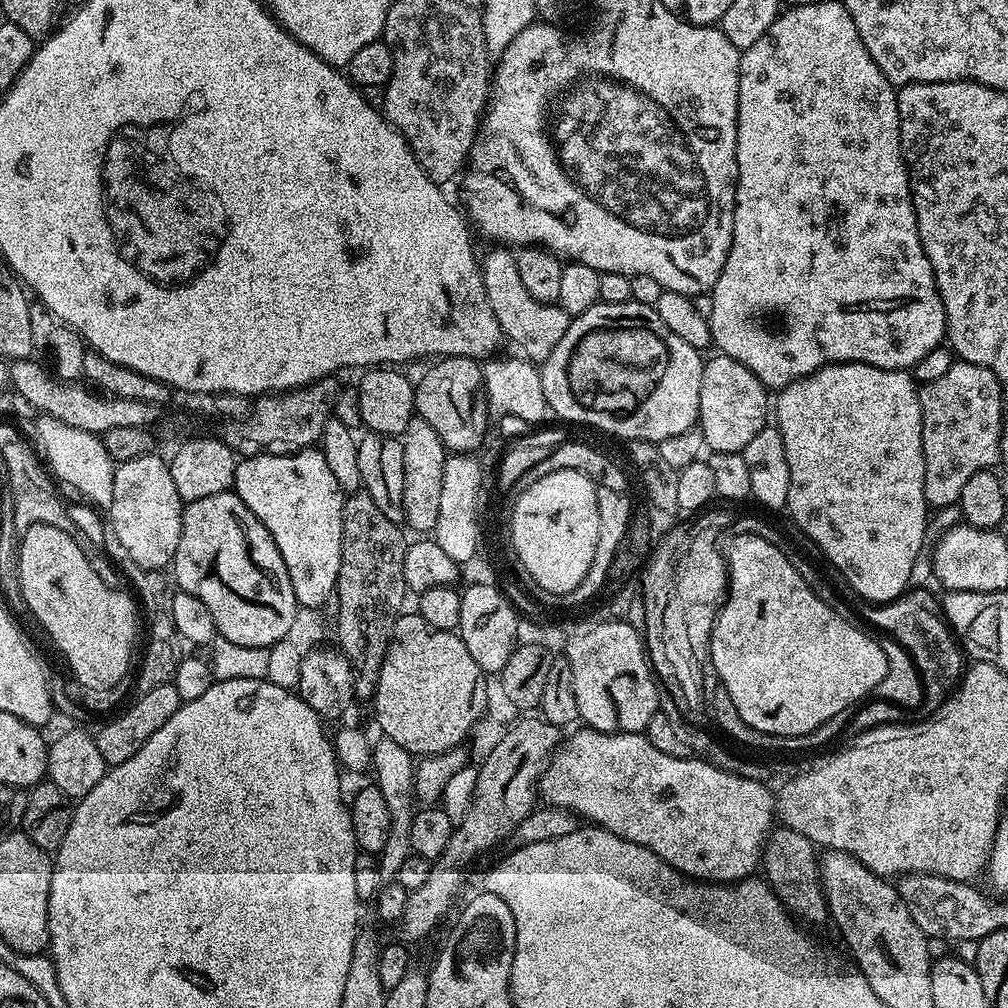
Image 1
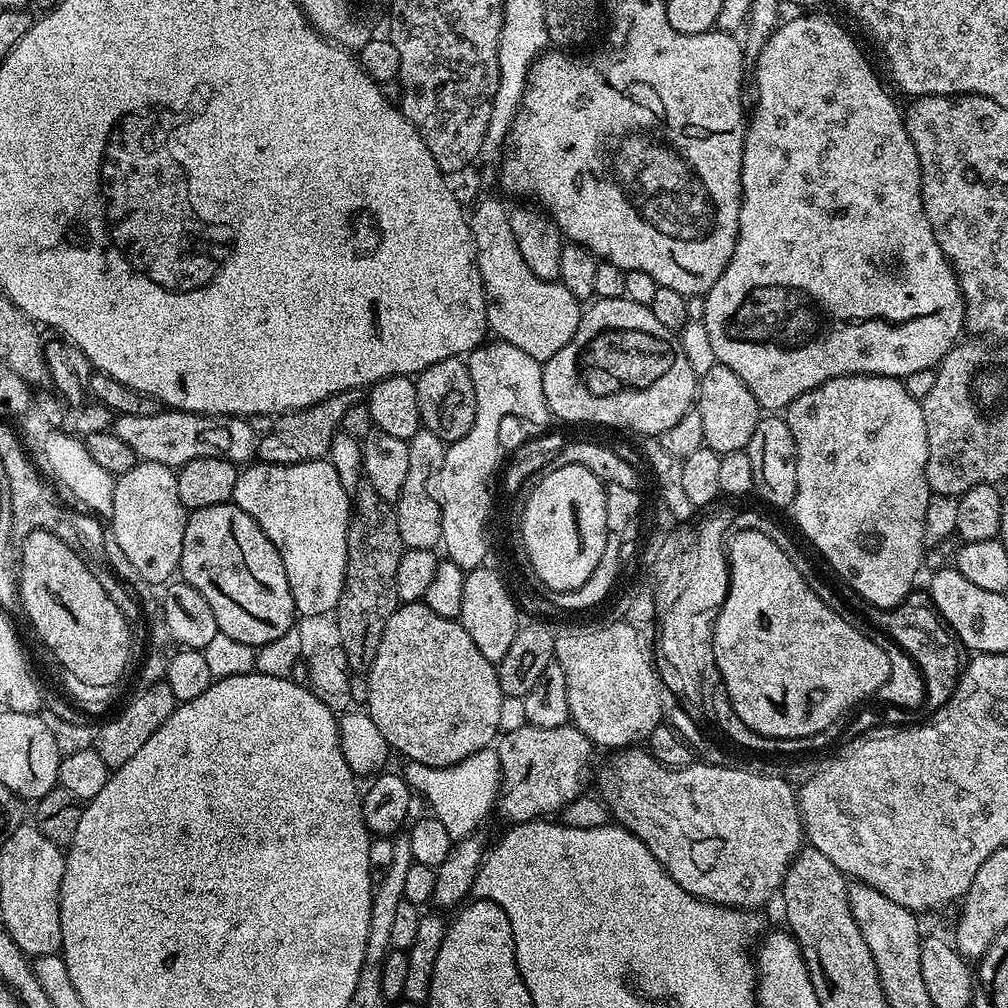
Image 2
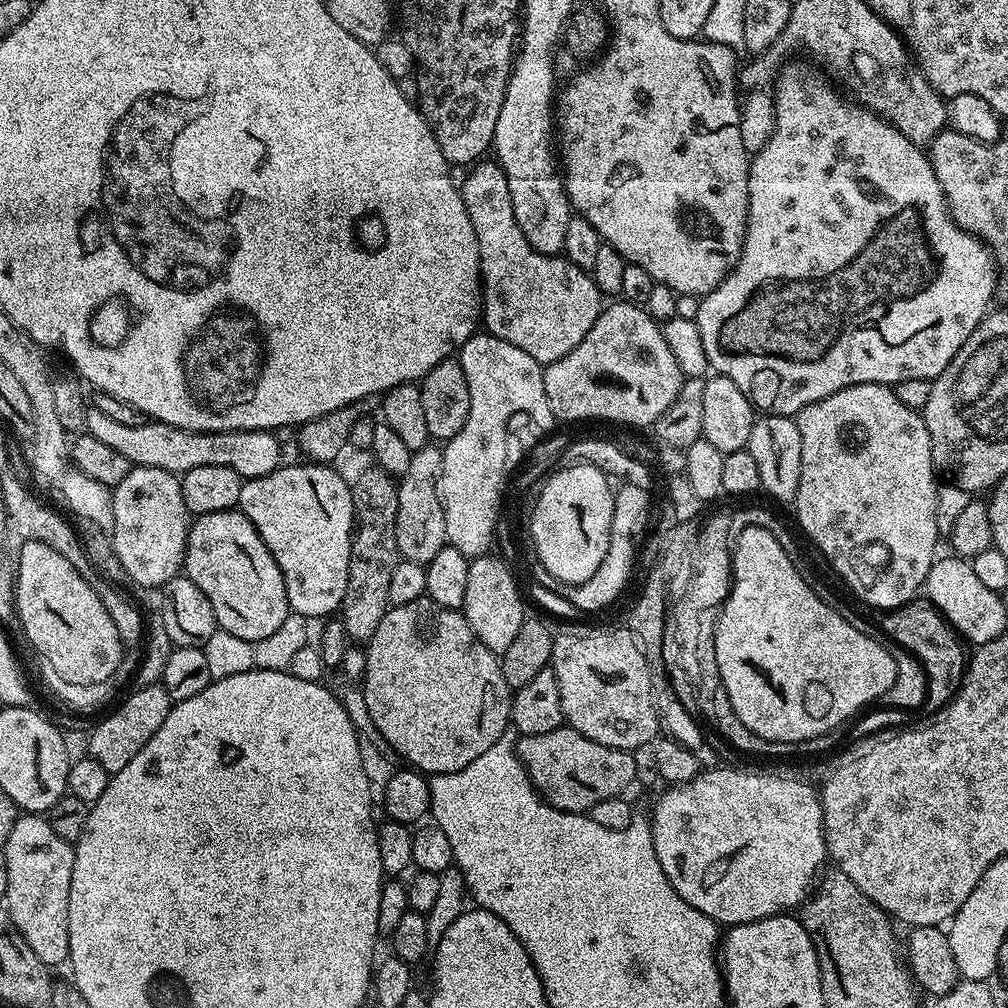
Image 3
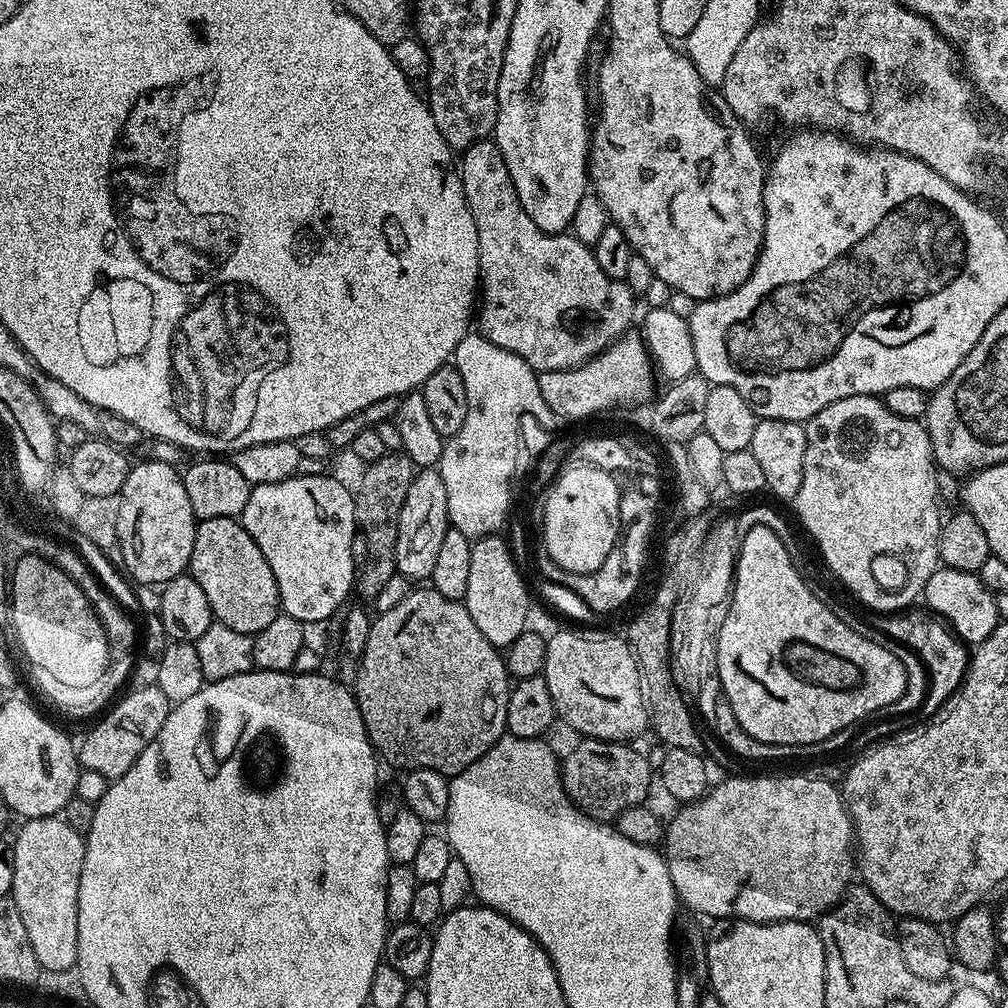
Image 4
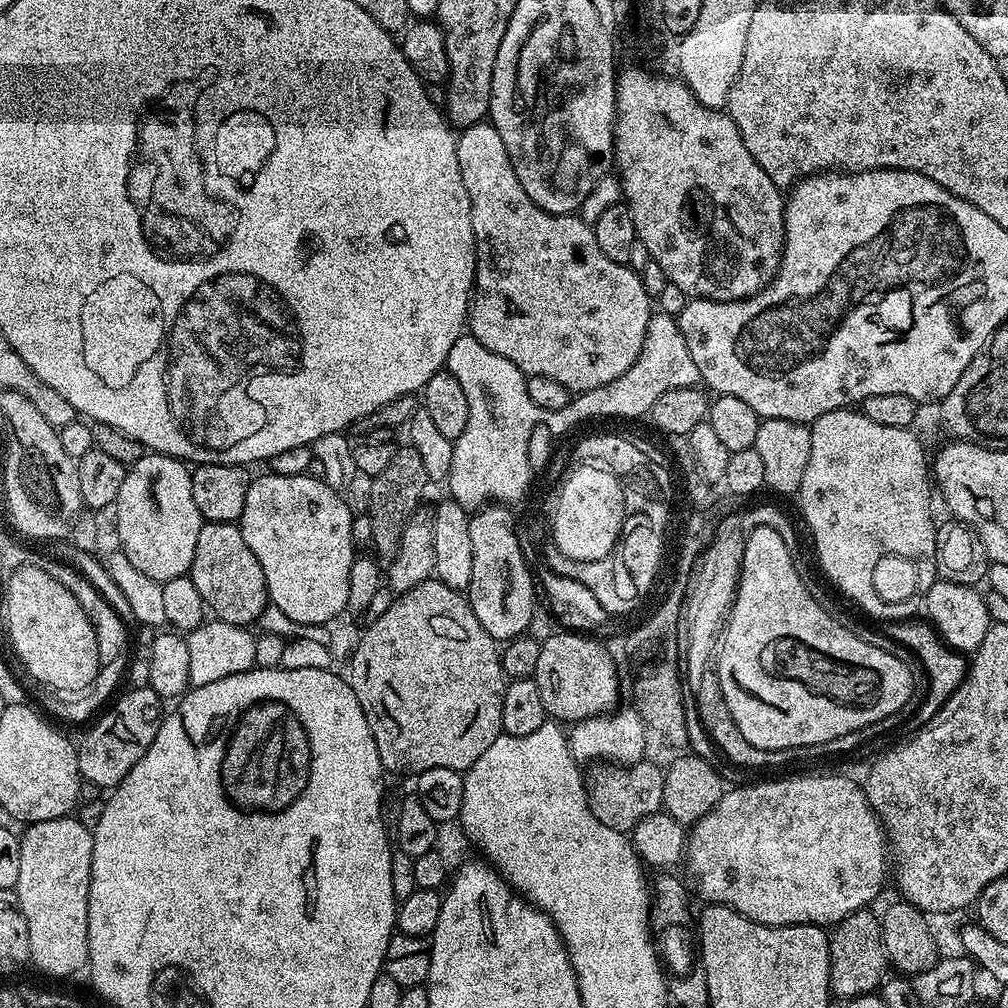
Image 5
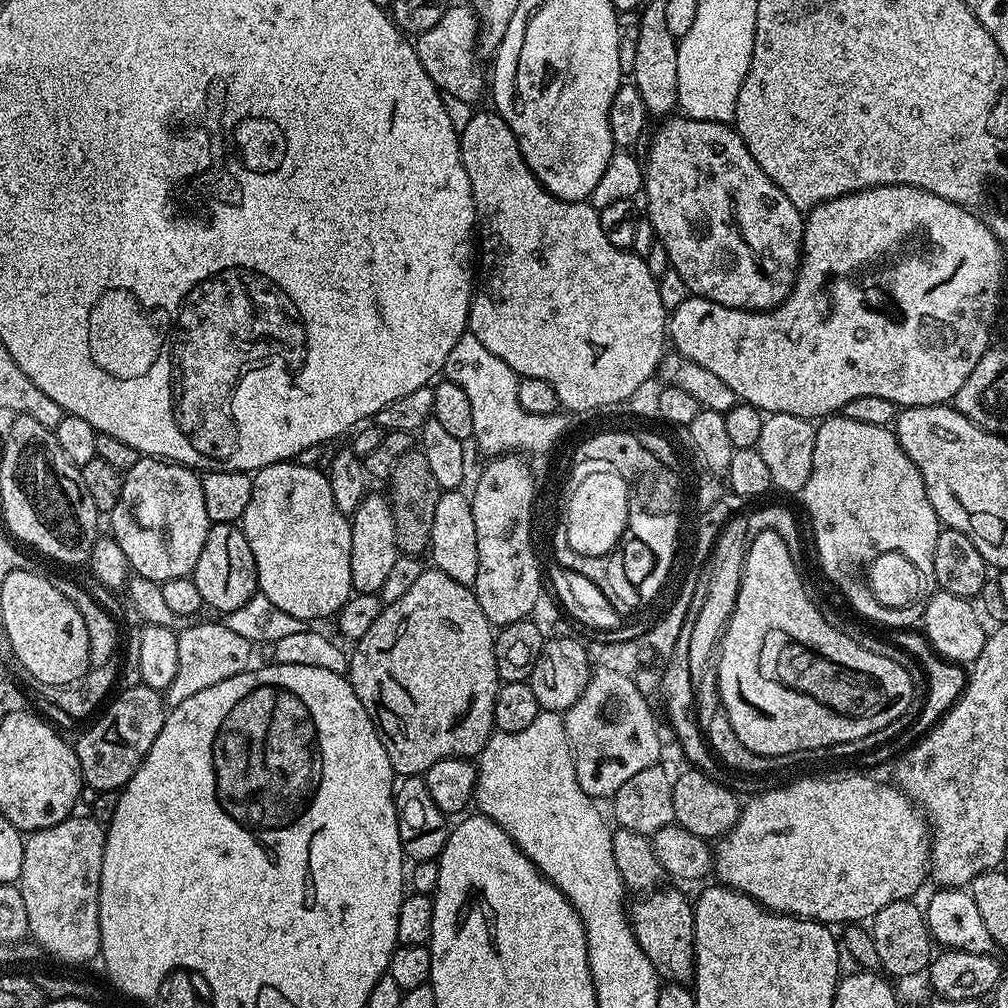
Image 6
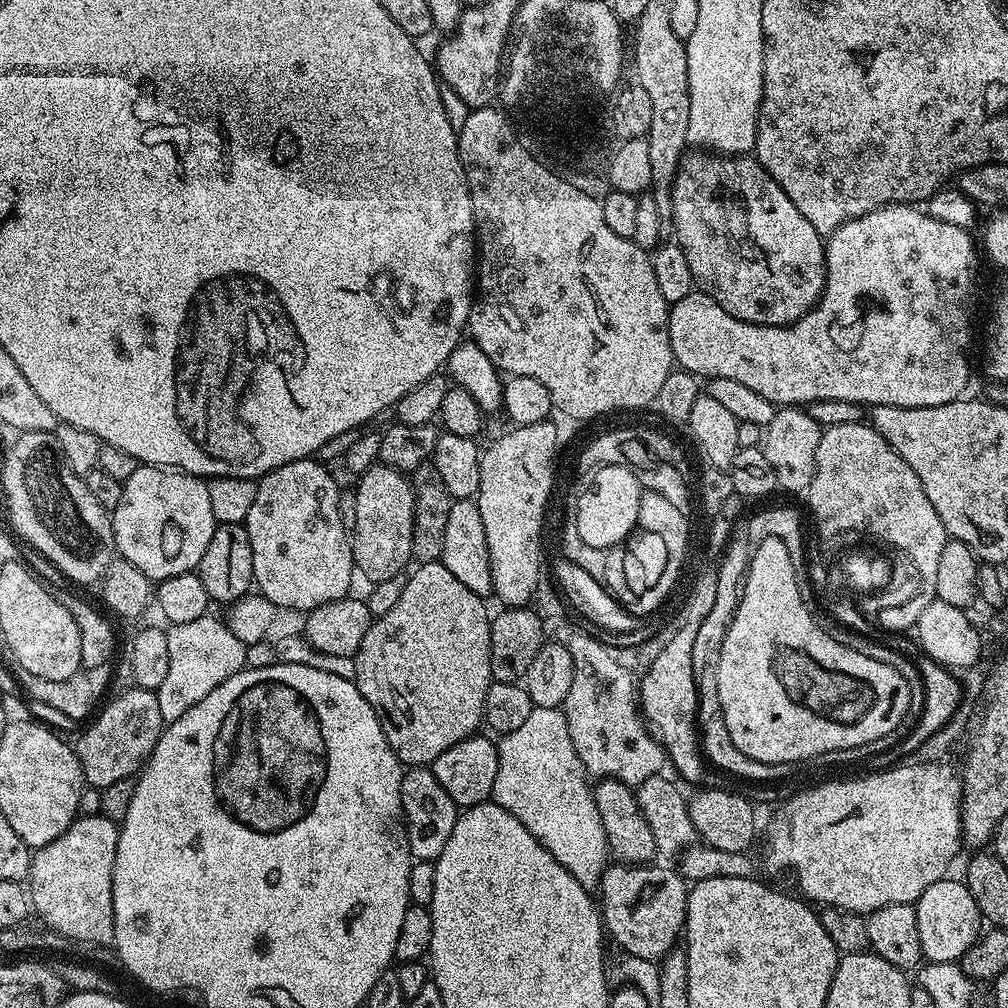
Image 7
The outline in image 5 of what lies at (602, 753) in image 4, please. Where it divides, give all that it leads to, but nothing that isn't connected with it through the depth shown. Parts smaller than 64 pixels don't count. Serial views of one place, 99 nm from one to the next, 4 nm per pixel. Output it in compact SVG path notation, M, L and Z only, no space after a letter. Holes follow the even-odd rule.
M639 762L627 766L596 766L592 773L587 773L586 787L588 805L602 822L602 826L610 826L610 830L628 834L638 826L638 822L647 815L661 811L664 807L664 768L661 765Z

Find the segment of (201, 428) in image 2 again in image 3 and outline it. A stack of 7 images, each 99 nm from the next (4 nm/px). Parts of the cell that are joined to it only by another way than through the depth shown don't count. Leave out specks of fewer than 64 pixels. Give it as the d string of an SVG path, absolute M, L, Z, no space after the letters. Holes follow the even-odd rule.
M89 407L84 413L84 428L87 435L100 439L106 446L118 450L133 466L157 468L183 474L194 466L230 466L240 479L253 480L270 474L281 467L280 447L282 441L275 431L242 430L241 432L191 432L178 426L159 422L146 422L142 426L126 426L114 422L102 410Z

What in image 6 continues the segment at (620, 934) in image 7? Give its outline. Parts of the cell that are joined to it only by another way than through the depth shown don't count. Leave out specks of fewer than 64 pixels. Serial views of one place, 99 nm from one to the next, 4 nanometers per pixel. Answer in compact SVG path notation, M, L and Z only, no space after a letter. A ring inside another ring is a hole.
M665 887L655 894L644 894L636 905L631 905L630 919L632 932L636 936L638 946L642 946L642 954L650 958L656 975L673 984L691 985L696 970L696 954L694 951L694 904L687 900L676 888Z

